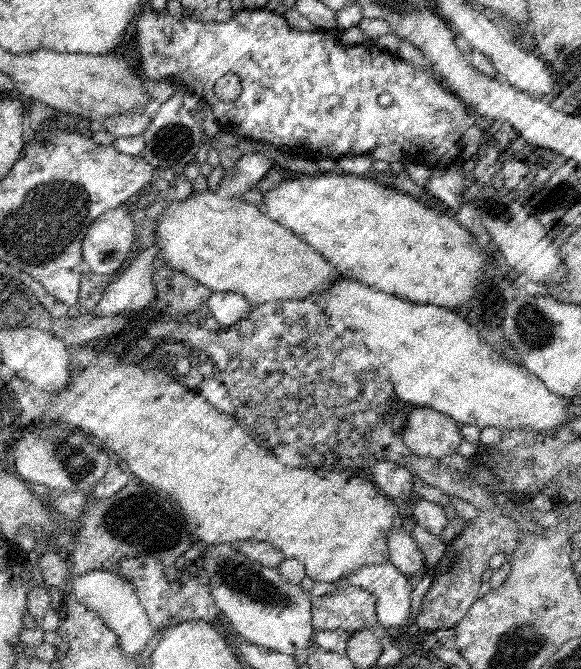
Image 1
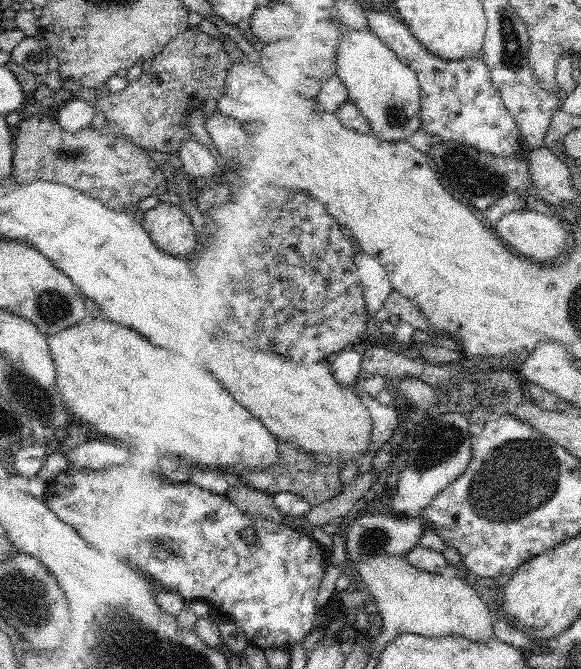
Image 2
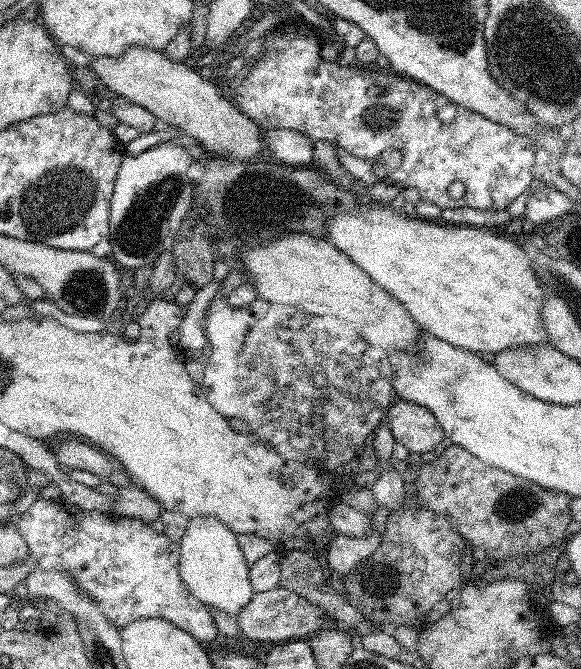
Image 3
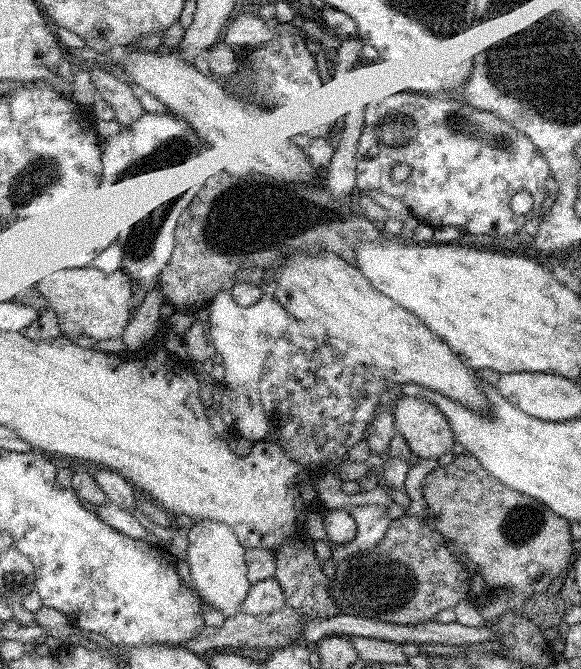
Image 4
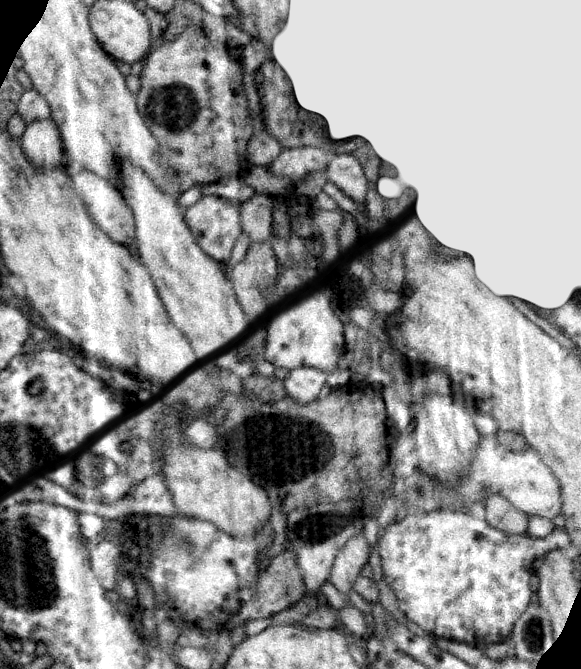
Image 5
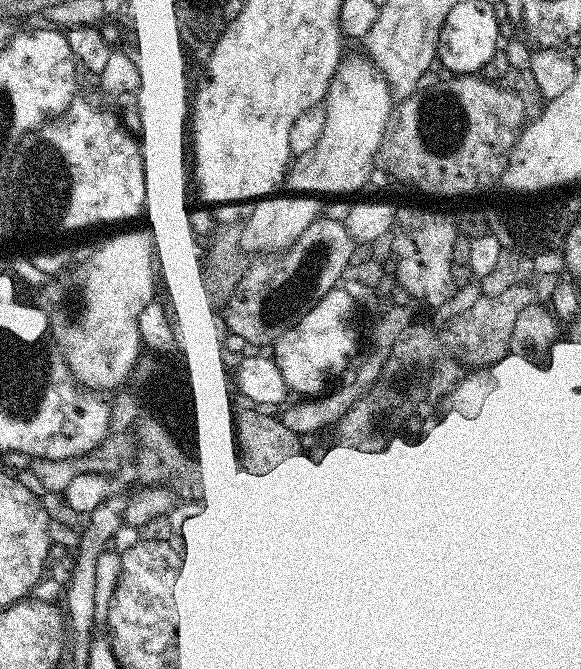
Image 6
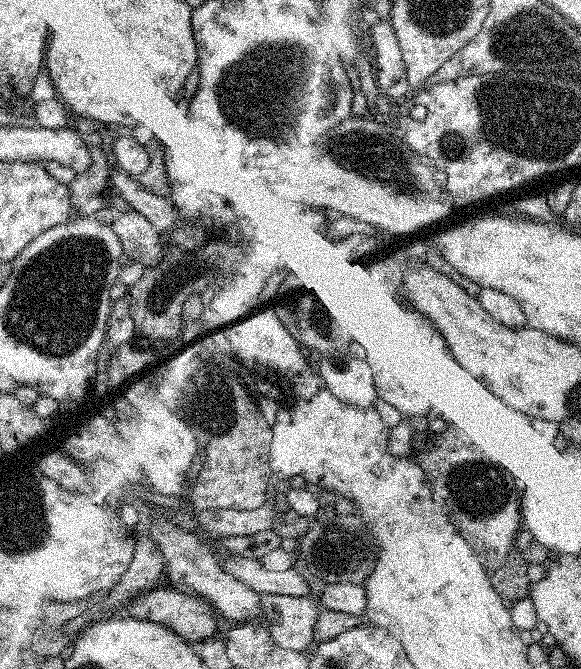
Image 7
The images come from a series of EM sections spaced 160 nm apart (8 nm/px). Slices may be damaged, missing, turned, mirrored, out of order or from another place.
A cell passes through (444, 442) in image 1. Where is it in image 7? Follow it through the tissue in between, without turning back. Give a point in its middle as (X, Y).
(396, 385)

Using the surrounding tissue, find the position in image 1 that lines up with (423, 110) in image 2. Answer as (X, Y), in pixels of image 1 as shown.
(202, 572)

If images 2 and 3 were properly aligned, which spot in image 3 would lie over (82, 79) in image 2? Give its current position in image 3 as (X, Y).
(516, 581)

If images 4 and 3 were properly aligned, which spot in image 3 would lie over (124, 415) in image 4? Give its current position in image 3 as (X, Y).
(118, 402)

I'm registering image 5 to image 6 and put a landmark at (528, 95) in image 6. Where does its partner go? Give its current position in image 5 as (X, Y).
(199, 20)

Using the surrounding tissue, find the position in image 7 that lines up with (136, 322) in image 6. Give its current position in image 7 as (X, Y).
(333, 196)

